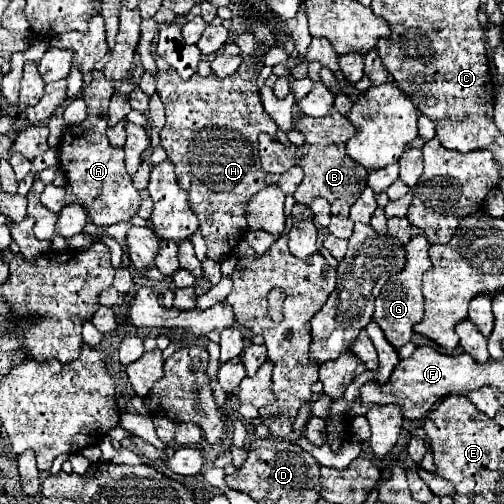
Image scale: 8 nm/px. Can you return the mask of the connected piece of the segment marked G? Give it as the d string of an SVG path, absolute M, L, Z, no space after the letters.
M424 234L414 236L408 244L406 244L406 262L404 262L404 270L400 270L398 274L394 274L384 288L380 290L378 298L376 298L376 308L374 308L374 320L376 324L384 330L388 342L394 348L400 348L402 344L406 344L412 336L412 326L416 322L420 322L422 314L424 314L424 296L422 296L422 276L426 270L432 268L430 256L428 256L428 240Z

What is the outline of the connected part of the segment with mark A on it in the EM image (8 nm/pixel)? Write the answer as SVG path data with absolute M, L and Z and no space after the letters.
M92 72L92 82L84 84L82 100L86 102L88 116L84 122L68 126L58 144L60 170L64 172L68 186L80 206L88 212L88 218L96 226L112 226L118 222L130 222L140 206L140 194L132 184L132 178L124 170L124 150L112 146L106 136L108 128L108 104L114 94L114 82L108 82L102 72Z

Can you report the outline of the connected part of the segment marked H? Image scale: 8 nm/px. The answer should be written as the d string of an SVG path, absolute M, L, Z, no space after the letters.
M242 62L228 78L216 78L214 74L202 78L200 74L194 74L190 80L182 80L170 70L160 72L156 78L156 92L166 110L160 146L176 166L178 184L188 192L190 208L200 220L208 258L216 262L226 260L248 232L246 204L256 192L276 184L284 194L294 194L304 176L300 166L292 166L284 174L270 174L260 166L256 150L258 134L266 132L276 138L278 132L276 122L266 114L260 102L260 70L262 64Z

